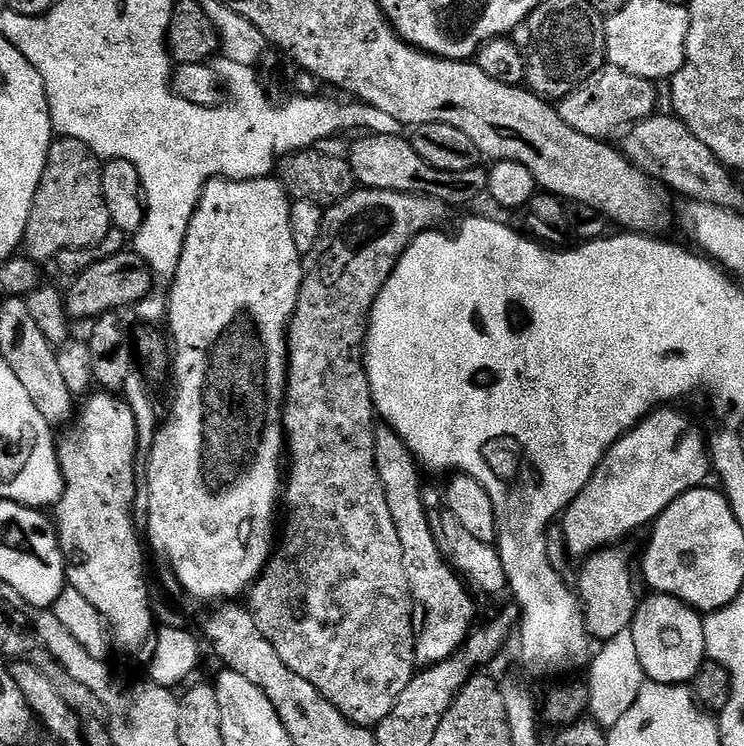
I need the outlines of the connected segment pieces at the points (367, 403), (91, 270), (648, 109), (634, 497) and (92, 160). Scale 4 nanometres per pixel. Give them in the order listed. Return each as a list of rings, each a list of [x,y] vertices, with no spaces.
[[[360,188],[352,192],[342,202],[331,205],[325,211],[324,221],[322,222],[322,234],[318,234],[318,242],[314,242],[314,250],[306,253],[304,260],[304,277],[302,278],[302,286],[298,294],[298,306],[292,315],[292,321],[288,323],[288,387],[284,398],[284,407],[282,409],[282,423],[284,425],[284,439],[286,441],[286,487],[282,492],[283,507],[288,507],[288,513],[283,513],[282,516],[282,531],[278,536],[278,543],[275,545],[274,551],[268,558],[268,565],[264,571],[260,573],[260,577],[252,585],[246,596],[246,607],[252,613],[254,622],[258,626],[258,630],[262,630],[262,638],[266,638],[266,642],[270,642],[270,646],[274,646],[275,653],[278,658],[282,658],[282,662],[286,666],[290,666],[290,670],[294,670],[294,674],[298,674],[302,678],[306,678],[306,682],[310,682],[310,686],[314,686],[314,690],[318,690],[329,700],[340,713],[350,721],[351,724],[361,724],[364,728],[375,729],[377,724],[382,722],[382,718],[386,718],[386,714],[390,714],[390,710],[394,710],[394,702],[398,702],[398,698],[402,698],[402,690],[406,690],[406,686],[412,681],[414,673],[417,671],[418,665],[416,662],[416,634],[418,631],[417,621],[412,621],[412,612],[414,616],[414,601],[412,591],[406,582],[406,570],[402,566],[402,544],[398,542],[398,532],[394,530],[394,520],[390,518],[390,508],[386,506],[385,494],[380,485],[378,478],[378,470],[376,469],[376,455],[374,454],[374,434],[378,427],[378,417],[376,407],[372,405],[372,395],[370,394],[370,382],[366,378],[366,370],[364,369],[364,339],[368,337],[368,319],[372,317],[372,307],[378,298],[378,294],[386,286],[386,282],[390,278],[390,274],[396,268],[396,263],[402,258],[402,254],[423,232],[431,232],[439,229],[440,224],[447,218],[450,213],[449,205],[431,200],[429,196],[415,196],[414,194],[402,194],[401,192],[391,192],[390,190],[374,190],[373,188]]]
[[[125,250],[105,260],[94,262],[66,288],[65,309],[73,321],[95,321],[101,316],[119,313],[119,308],[131,309],[152,293],[154,277],[146,262],[134,250]]]
[[[608,64],[603,71],[595,72],[585,84],[578,86],[578,90],[559,101],[558,111],[562,122],[578,130],[578,134],[607,141],[612,138],[608,136],[615,132],[623,133],[639,120],[646,120],[657,111],[656,88],[653,81],[638,78],[638,74],[626,74],[626,70],[618,70],[618,66]]]
[[[665,406],[651,412],[646,419],[639,420],[604,455],[604,461],[596,467],[596,473],[592,475],[588,485],[578,493],[574,502],[570,502],[570,506],[564,509],[562,525],[569,557],[587,558],[601,548],[619,545],[623,536],[628,536],[639,528],[647,529],[683,492],[701,487],[707,481],[704,479],[708,472],[710,476],[710,453],[706,436],[692,425],[690,417],[683,416],[678,409],[676,406]]]
[[[69,136],[53,139],[48,148],[46,166],[42,174],[42,182],[38,182],[38,190],[34,194],[34,206],[30,210],[30,222],[26,222],[26,234],[22,245],[29,260],[37,262],[55,261],[62,250],[75,248],[93,248],[112,229],[110,210],[106,210],[106,198],[102,194],[102,160],[95,156],[82,142]]]

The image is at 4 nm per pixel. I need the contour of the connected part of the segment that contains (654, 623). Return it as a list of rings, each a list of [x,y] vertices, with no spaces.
[[[648,594],[641,599],[636,606],[636,613],[632,619],[630,637],[632,636],[632,648],[634,659],[639,671],[648,675],[647,679],[653,684],[687,685],[698,674],[700,667],[706,662],[706,638],[704,637],[704,616],[684,604],[678,598],[663,594]]]

